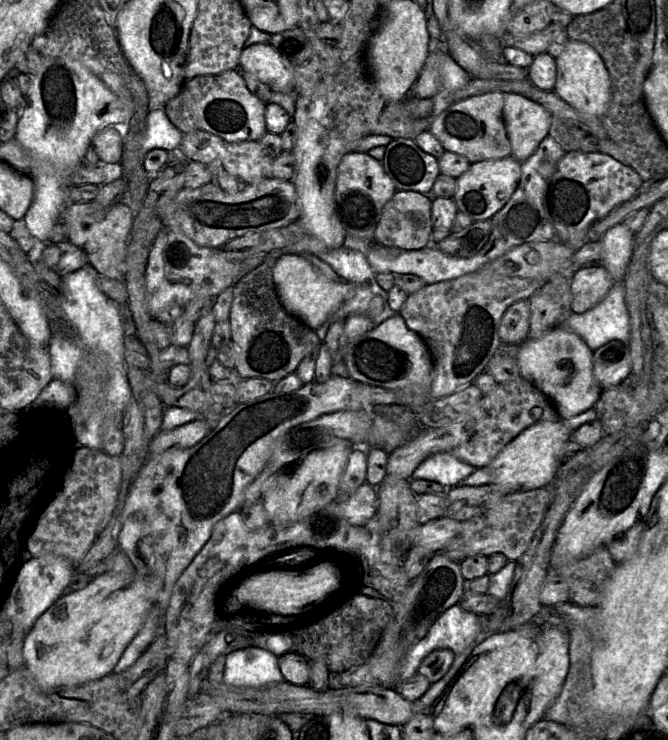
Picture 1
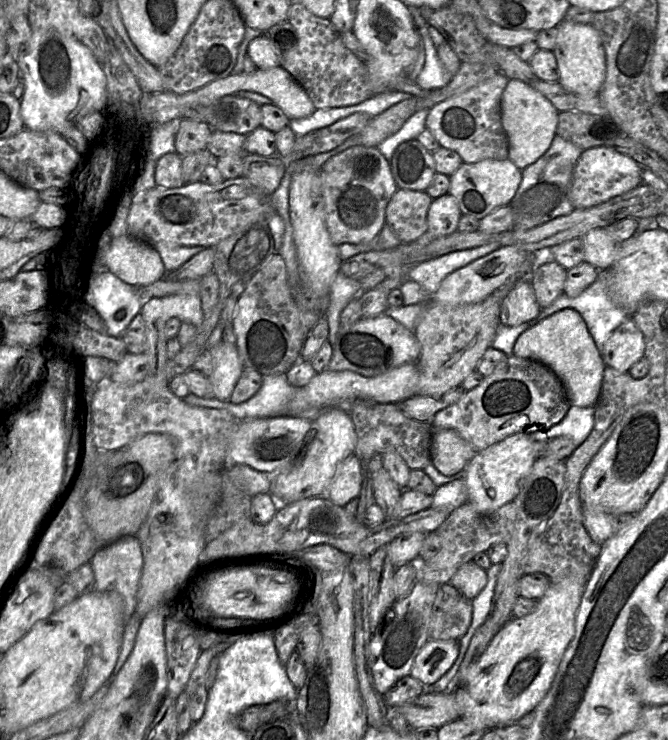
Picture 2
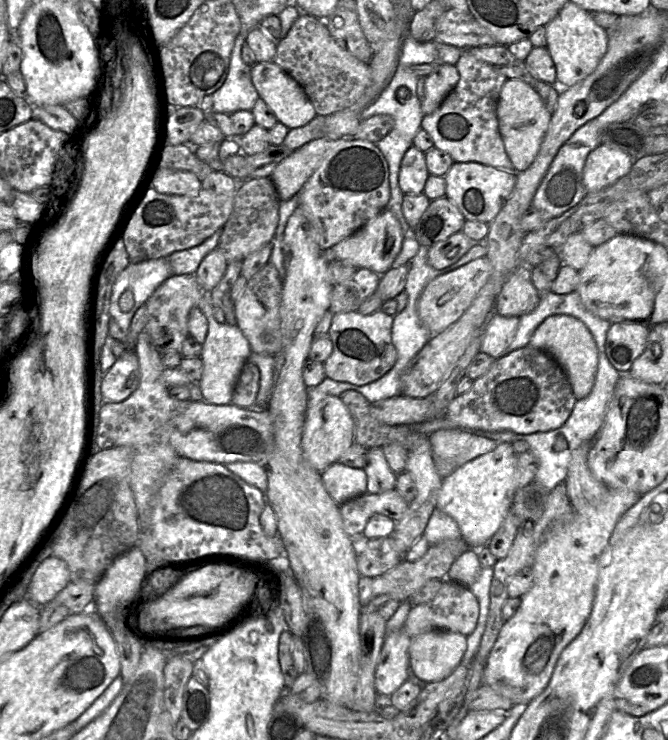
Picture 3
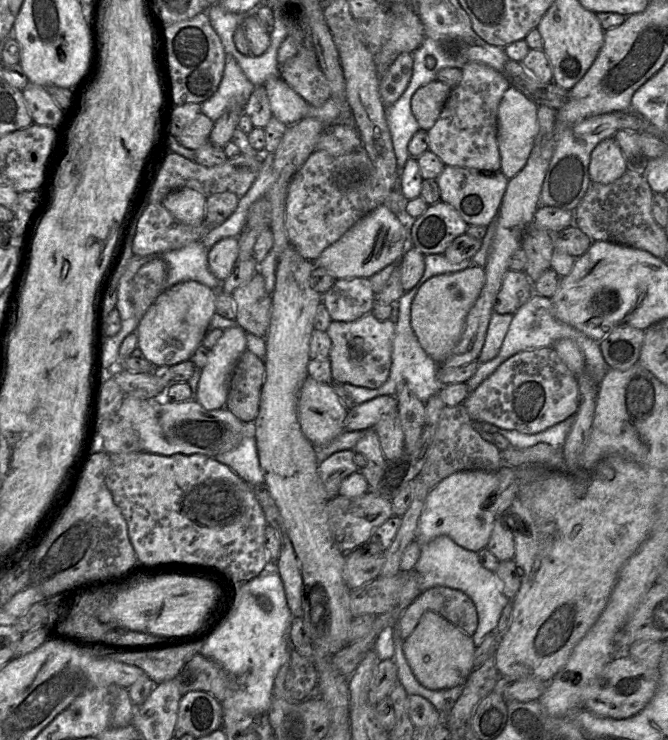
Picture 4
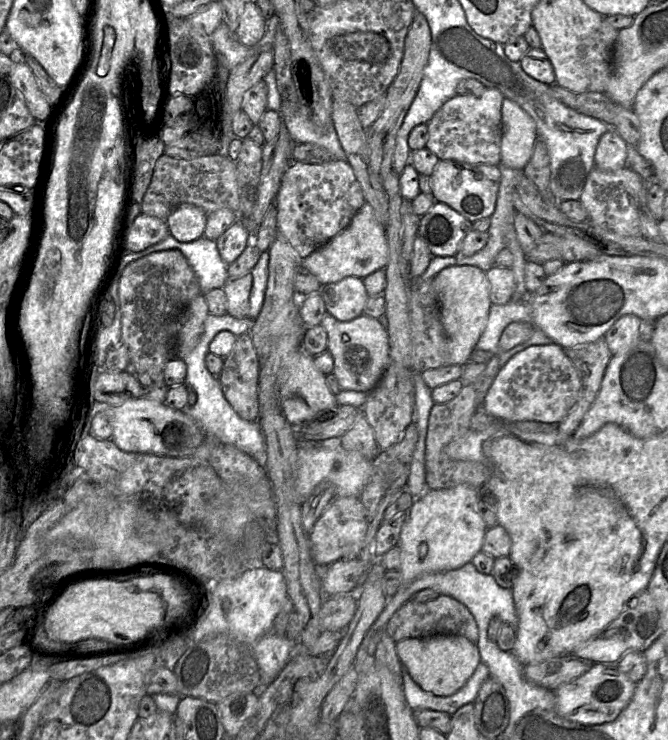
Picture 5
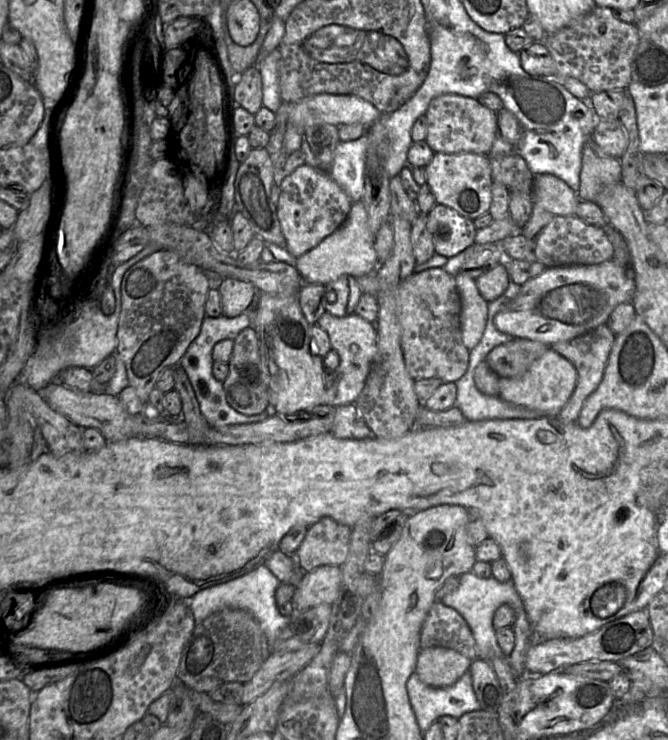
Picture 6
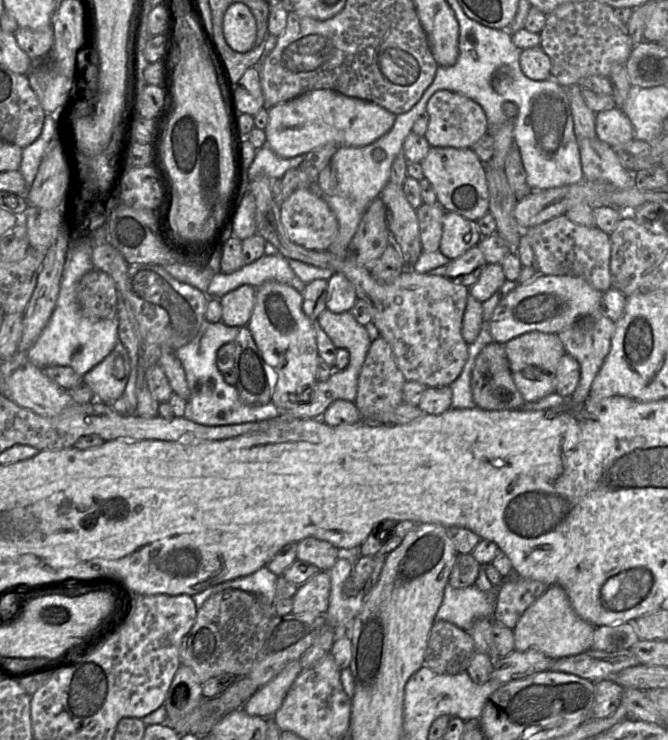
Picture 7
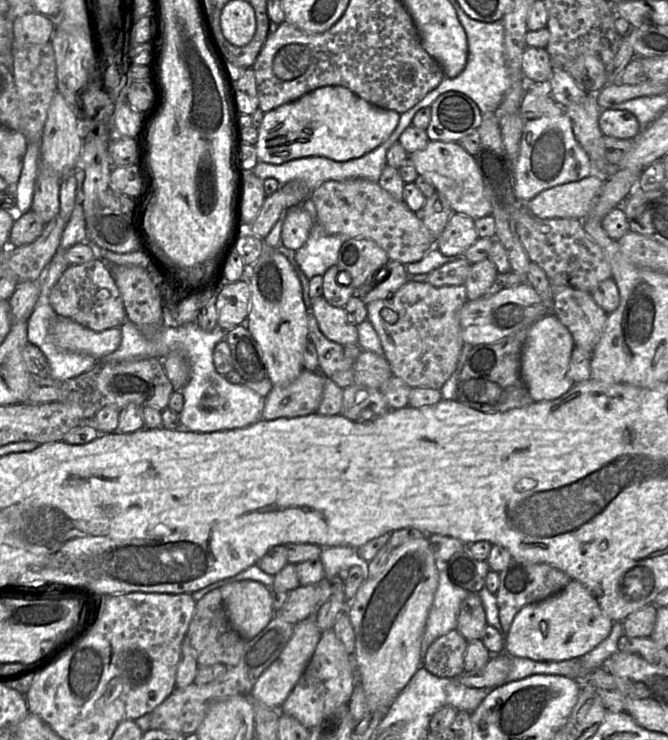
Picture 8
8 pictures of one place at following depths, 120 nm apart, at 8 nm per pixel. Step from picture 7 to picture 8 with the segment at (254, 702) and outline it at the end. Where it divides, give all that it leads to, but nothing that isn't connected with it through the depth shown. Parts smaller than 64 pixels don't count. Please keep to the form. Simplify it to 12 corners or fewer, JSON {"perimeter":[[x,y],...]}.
{"perimeter":[[314,616],[294,626],[251,699],[279,710],[321,639]]}

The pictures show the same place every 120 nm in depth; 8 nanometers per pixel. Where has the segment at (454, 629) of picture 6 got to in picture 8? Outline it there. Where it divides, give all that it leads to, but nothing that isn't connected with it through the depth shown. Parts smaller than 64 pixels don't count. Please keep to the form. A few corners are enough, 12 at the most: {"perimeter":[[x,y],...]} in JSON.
{"perimeter":[[457,630],[429,646],[423,666],[440,678],[465,671],[468,643]]}

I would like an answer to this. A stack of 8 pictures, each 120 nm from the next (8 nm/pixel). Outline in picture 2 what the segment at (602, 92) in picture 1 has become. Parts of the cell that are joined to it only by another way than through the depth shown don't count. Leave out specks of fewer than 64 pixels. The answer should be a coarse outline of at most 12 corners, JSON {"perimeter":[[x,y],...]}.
{"perimeter":[[563,20],[553,50],[559,83],[597,95],[606,54],[591,24]]}

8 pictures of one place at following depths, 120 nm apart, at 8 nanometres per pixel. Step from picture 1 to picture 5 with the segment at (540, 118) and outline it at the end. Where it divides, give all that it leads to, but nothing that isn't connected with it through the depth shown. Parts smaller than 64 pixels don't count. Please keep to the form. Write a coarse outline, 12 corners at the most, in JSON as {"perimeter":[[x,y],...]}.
{"perimeter":[[515,102],[501,106],[500,165],[524,170],[537,140]]}

